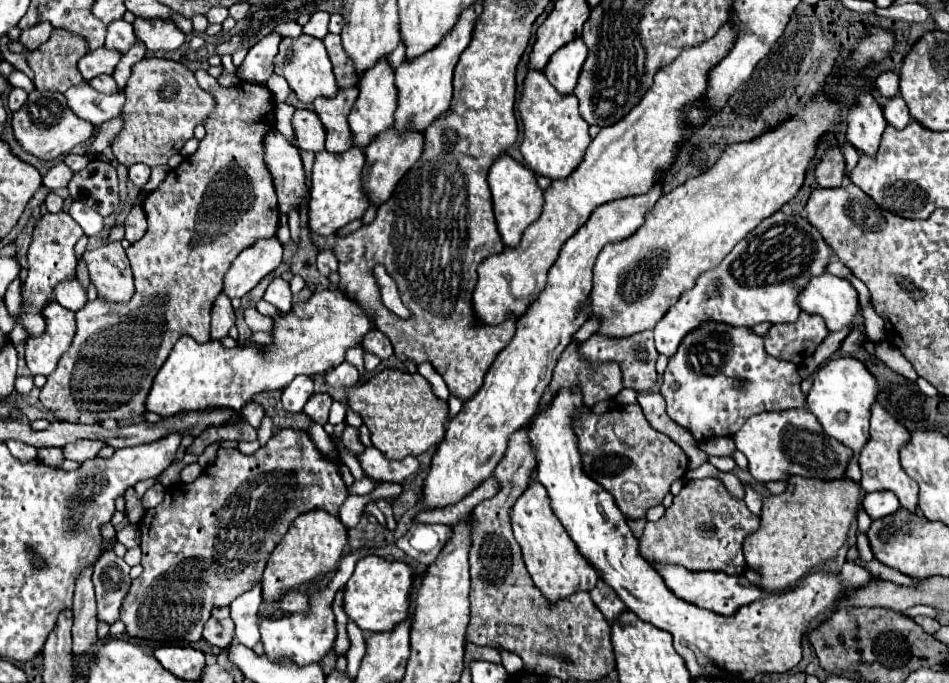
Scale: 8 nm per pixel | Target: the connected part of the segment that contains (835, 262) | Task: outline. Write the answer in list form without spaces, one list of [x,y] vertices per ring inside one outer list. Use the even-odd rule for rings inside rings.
[[[836,258],[830,261],[826,267],[826,271],[841,278],[848,278],[849,276],[853,275],[851,270]]]

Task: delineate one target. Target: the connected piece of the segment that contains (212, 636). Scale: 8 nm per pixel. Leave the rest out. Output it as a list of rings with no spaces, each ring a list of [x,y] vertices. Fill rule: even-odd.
[[[210,618],[204,626],[204,640],[208,640],[216,648],[226,648],[234,640],[234,622],[232,618],[226,620],[216,620]]]

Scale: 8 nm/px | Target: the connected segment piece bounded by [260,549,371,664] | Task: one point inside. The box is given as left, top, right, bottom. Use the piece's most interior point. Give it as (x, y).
(307, 637)

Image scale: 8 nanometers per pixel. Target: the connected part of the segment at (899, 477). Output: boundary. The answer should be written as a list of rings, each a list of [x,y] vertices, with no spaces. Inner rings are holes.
[[[876,404],[872,408],[870,440],[860,452],[860,470],[862,470],[860,484],[866,492],[892,490],[898,496],[902,508],[916,512],[916,508],[918,508],[918,484],[914,480],[910,480],[910,476],[900,466],[900,450],[906,446],[906,442],[910,442],[910,432],[900,422],[896,422],[880,404]]]

